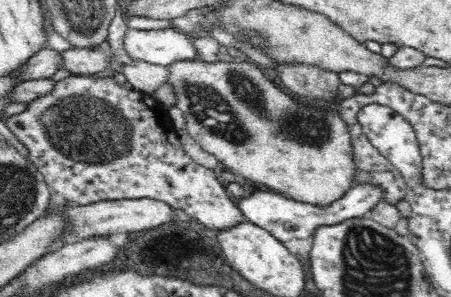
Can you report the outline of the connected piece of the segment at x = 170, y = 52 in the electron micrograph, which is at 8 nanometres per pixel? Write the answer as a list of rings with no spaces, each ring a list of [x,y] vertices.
[[[128,28],[123,37],[123,47],[132,60],[154,65],[168,66],[197,59],[193,39],[175,28]]]

